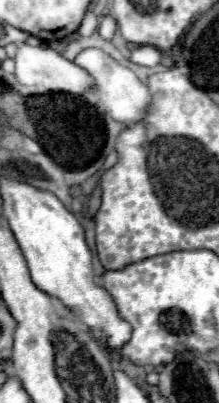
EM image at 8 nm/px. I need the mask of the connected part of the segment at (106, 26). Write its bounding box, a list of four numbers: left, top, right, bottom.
[98,16,116,40]

